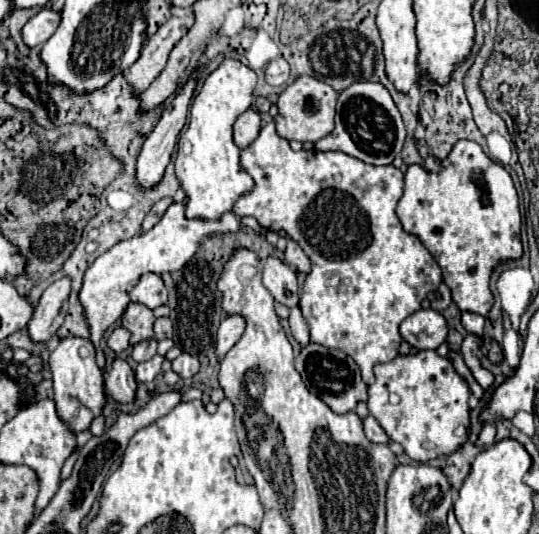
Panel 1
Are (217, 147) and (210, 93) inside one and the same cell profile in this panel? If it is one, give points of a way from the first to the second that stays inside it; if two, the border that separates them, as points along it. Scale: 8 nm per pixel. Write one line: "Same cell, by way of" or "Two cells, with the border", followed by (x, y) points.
Same cell, by way of (214, 120)

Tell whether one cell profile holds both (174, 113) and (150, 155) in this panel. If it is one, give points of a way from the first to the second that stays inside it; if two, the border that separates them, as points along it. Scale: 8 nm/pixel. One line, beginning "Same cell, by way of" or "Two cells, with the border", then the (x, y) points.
Same cell, by way of (167, 139), (153, 153)

